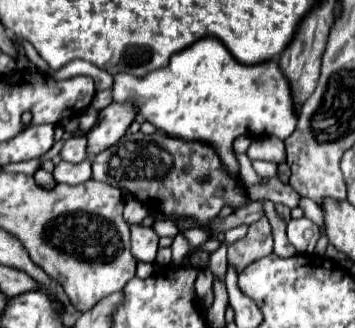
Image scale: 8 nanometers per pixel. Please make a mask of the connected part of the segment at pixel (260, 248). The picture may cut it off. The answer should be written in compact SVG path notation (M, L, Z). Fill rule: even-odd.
M267 216L249 226L249 232L243 240L237 240L229 246L229 262L243 272L251 262L273 252L273 234Z

